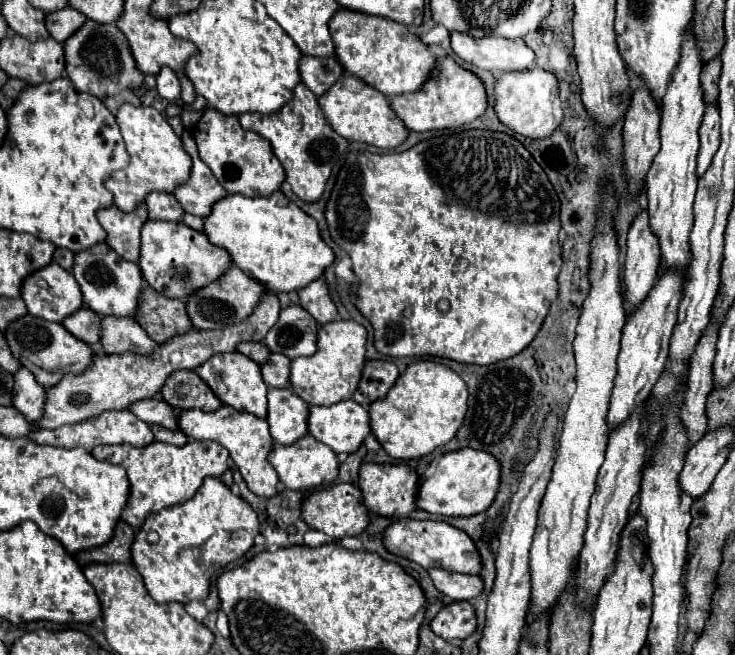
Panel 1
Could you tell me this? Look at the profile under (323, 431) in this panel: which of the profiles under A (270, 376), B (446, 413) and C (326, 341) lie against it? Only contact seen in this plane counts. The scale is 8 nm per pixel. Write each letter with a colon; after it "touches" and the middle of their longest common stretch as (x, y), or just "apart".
A: apart
B: touches (368, 422)
C: touches (329, 404)

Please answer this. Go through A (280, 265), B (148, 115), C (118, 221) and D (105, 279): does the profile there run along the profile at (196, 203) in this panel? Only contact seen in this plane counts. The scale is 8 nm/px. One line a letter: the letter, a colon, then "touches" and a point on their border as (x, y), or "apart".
A: touches (213, 204)
B: touches (191, 164)
C: apart
D: apart

